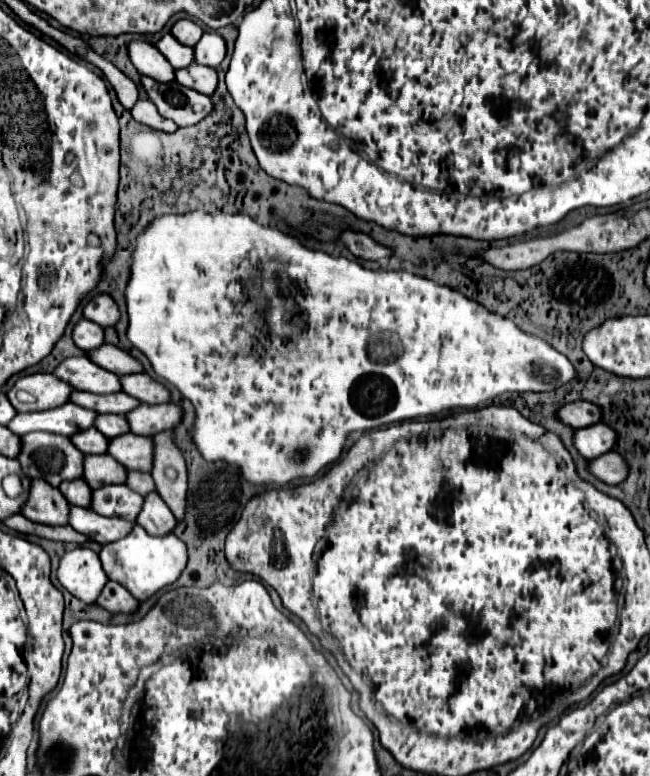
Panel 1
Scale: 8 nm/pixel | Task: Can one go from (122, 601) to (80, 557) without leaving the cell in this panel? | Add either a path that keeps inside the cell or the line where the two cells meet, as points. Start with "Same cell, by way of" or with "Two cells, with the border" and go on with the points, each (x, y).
Two cells, with the border (95, 604), (96, 597), (99, 597), (99, 594), (102, 592), (103, 586), (108, 582), (108, 580)

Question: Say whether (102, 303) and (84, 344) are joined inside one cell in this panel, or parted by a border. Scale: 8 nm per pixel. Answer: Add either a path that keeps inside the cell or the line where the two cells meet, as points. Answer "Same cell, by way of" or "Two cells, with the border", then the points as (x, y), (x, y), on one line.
Two cells, with the border (84, 317), (87, 320), (91, 320), (91, 322), (95, 322), (95, 324), (99, 324), (99, 326), (102, 326), (104, 329)

